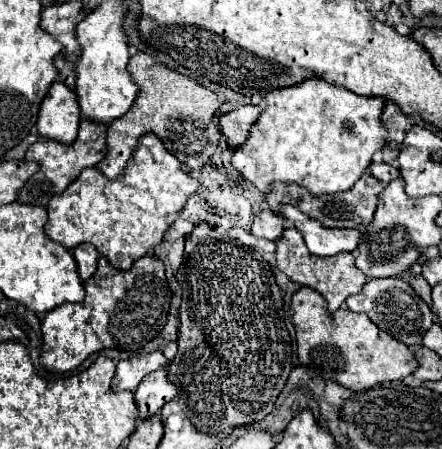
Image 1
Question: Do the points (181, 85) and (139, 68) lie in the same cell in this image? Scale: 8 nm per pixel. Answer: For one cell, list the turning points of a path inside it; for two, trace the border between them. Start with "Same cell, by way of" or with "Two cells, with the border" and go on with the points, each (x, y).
Same cell, by way of (159, 75)

